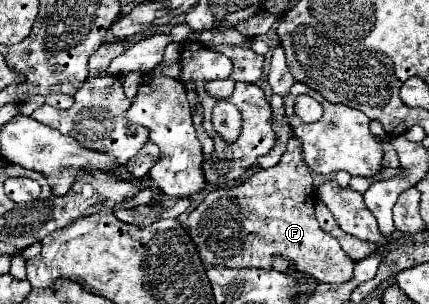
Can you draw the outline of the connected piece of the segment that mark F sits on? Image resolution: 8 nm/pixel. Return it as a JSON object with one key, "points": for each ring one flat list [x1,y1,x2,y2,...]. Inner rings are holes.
{"points":[[290,138,286,152,282,154,276,166,268,170,258,170,240,184,210,190,206,198,188,216,188,234,196,242,202,262,206,266,216,266,216,268,272,268,272,256,282,254,284,258,296,264,300,274,312,276,320,282,342,284,350,280,354,262,344,254,338,240,326,234,316,222,312,182,314,182,312,174,302,158,302,144,298,138]]}

